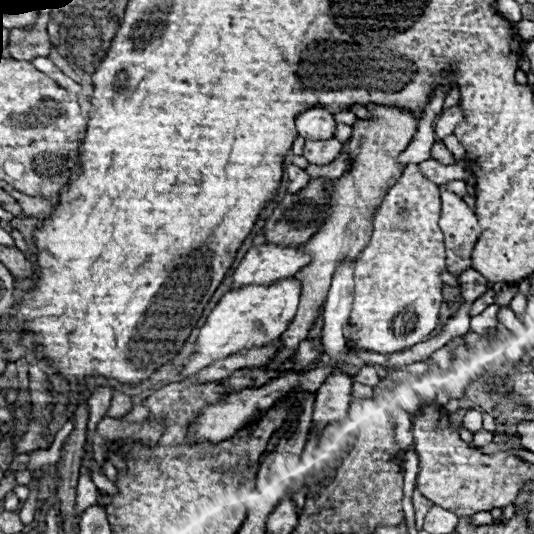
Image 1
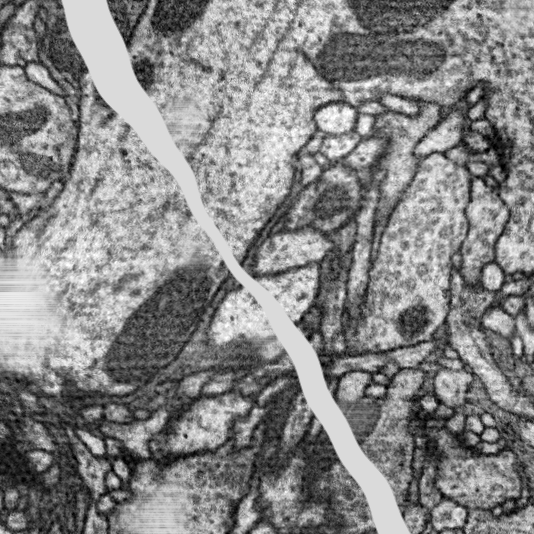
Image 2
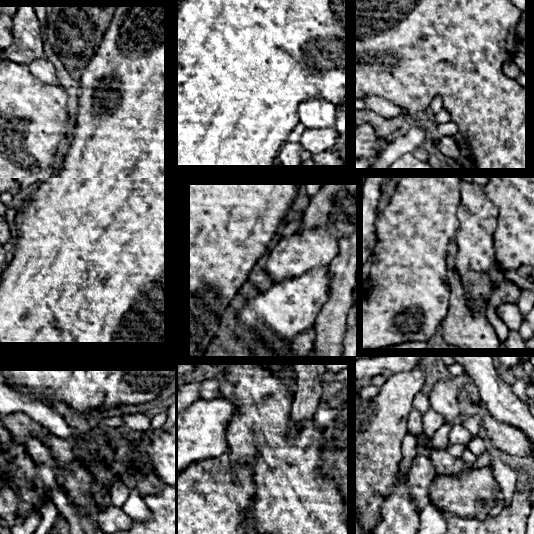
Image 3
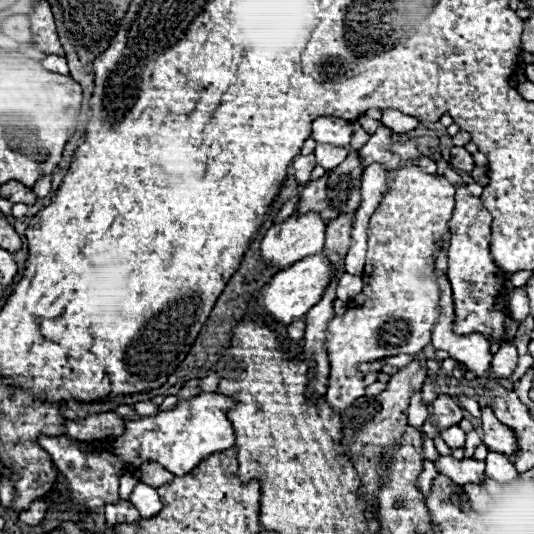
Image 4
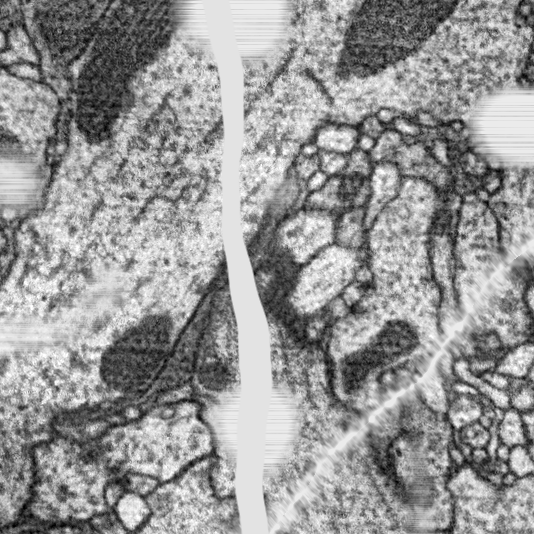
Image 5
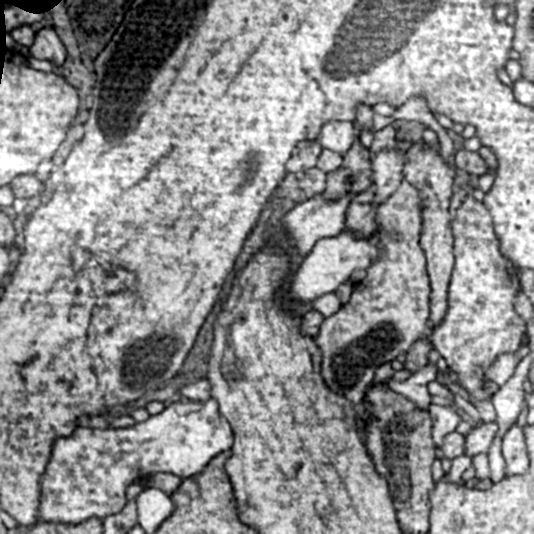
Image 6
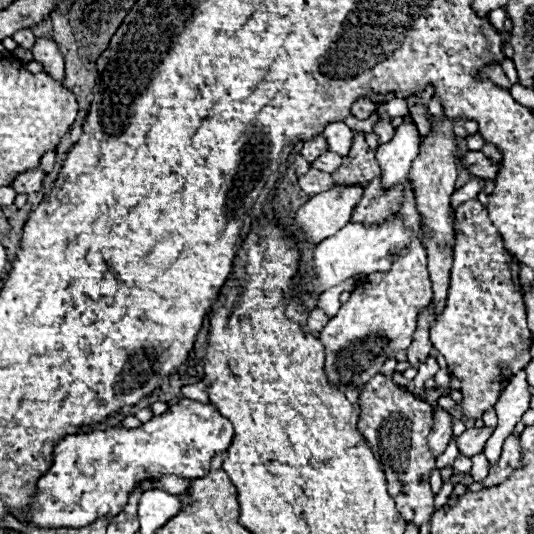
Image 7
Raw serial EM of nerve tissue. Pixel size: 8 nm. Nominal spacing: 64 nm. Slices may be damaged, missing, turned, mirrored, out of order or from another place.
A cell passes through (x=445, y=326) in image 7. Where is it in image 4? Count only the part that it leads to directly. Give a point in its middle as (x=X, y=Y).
(x=476, y=282)

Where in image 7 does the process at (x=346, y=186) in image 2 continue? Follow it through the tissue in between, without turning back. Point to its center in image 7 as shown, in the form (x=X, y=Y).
(x=360, y=167)

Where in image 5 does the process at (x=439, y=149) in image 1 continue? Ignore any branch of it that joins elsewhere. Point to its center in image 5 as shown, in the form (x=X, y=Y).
(x=473, y=165)

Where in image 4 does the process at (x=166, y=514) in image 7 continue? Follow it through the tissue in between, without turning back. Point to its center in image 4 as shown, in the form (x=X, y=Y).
(x=143, y=497)

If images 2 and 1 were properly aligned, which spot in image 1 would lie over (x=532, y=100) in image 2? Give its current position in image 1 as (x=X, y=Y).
(x=499, y=118)

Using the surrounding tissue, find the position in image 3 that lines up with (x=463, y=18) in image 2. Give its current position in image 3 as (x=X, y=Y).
(x=427, y=21)

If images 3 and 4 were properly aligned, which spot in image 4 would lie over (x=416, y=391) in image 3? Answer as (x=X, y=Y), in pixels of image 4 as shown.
(x=416, y=391)

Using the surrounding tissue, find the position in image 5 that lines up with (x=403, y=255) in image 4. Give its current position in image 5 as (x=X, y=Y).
(x=407, y=259)

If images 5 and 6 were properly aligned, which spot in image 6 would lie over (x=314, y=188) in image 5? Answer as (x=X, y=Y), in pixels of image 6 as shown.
(x=313, y=184)

